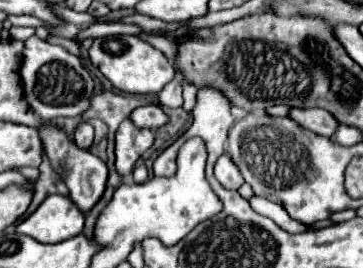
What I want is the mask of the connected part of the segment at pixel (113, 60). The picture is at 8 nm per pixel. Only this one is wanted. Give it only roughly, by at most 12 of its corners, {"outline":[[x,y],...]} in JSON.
{"outline":[[130,35],[98,37],[92,65],[124,93],[174,79],[164,53]]}

